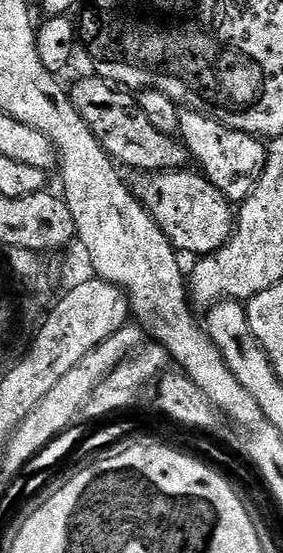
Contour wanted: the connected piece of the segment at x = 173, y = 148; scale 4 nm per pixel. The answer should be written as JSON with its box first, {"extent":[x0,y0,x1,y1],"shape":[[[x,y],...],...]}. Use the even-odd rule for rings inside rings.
{"extent":[69,78,189,173],"shape":[[[90,78],[77,80],[72,87],[69,87],[69,94],[77,113],[81,113],[85,125],[89,125],[97,141],[116,164],[124,168],[125,166],[132,167],[132,172],[135,173],[181,171],[188,166],[189,154],[183,140],[155,129],[149,117],[139,108],[134,94],[123,89],[116,89],[106,79]]]}

